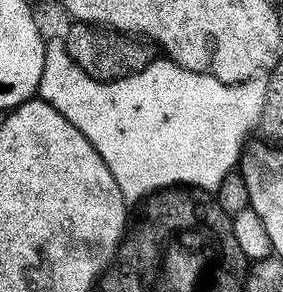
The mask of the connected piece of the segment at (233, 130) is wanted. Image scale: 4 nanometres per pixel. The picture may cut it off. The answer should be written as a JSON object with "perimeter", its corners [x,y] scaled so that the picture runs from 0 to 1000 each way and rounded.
{"perimeter":[[[173,140],[155,164],[148,274],[134,312],[141,346],[177,356],[205,384],[219,384],[219,397],[233,397],[233,411],[247,411],[247,425],[261,425],[261,438],[276,438],[276,452],[290,452],[290,466],[304,466],[304,479],[318,479],[318,493],[332,493],[346,534],[360,534],[360,548],[375,548],[375,575],[389,575],[403,616],[417,616],[417,644],[431,644],[442,678],[466,692],[488,678],[495,678],[491,685],[512,682],[519,671],[576,658],[597,644],[689,644],[686,637],[696,637],[700,647],[735,651],[735,658],[767,651],[784,630],[784,616],[799,616],[799,603],[837,579],[848,534],[862,524],[869,490],[880,483],[880,476],[873,479],[876,455],[915,435],[919,404],[933,394],[940,370],[943,264],[890,267],[876,281],[788,281],[739,253],[689,253],[668,240],[650,240],[604,205],[576,209],[537,212],[527,226],[519,216],[463,260],[428,264],[406,281],[350,281],[304,247],[290,247],[290,233],[276,233],[276,219],[261,219],[261,205],[247,205],[240,168],[226,161],[223,140]]]}

